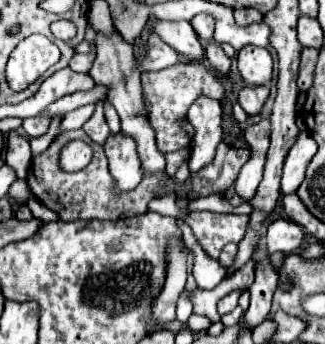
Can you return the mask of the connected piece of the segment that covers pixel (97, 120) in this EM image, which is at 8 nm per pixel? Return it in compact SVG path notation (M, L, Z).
M100 99L100 101L96 103L94 115L84 123L82 129L84 129L96 143L104 145L104 139L110 135L108 123L106 123L106 119L104 119L104 99Z

